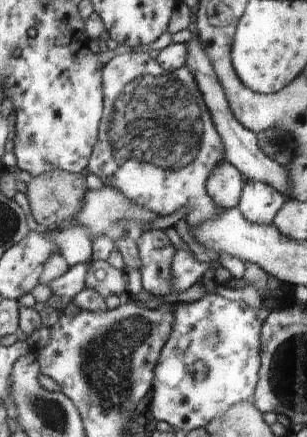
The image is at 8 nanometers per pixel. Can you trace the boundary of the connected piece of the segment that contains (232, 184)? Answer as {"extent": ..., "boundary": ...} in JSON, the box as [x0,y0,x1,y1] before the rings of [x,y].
{"extent":[206,162,245,208],"boundary":[[[223,162],[211,172],[209,183],[206,185],[207,193],[217,205],[225,208],[237,208],[245,185],[243,175],[229,162]]]}

